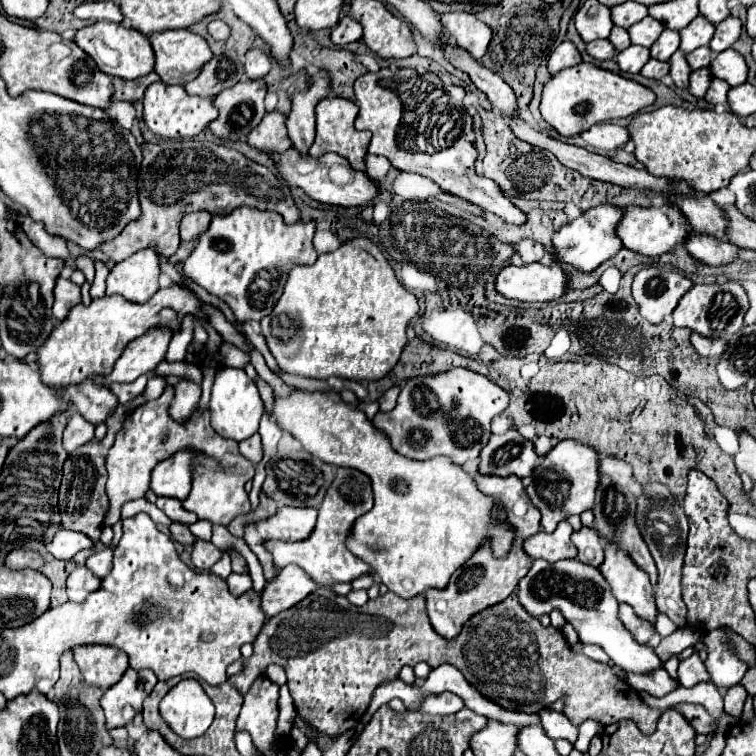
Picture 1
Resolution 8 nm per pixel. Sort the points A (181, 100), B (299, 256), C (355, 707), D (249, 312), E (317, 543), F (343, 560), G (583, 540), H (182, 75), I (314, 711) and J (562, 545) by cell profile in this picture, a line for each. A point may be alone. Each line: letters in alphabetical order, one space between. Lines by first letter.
A
B D
C I
E F
G
H
J

